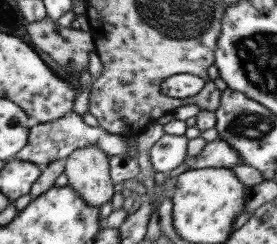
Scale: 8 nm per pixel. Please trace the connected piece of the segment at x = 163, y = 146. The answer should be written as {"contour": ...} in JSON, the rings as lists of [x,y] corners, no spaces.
{"contour":[[[163,134],[149,149],[149,164],[155,173],[168,174],[185,159],[185,144],[188,139],[183,136]]]}

